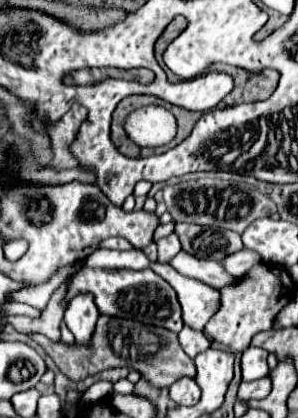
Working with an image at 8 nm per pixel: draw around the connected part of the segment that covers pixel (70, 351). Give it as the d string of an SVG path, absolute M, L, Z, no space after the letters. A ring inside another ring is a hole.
M99 316L89 346L83 346L79 342L65 344L63 340L51 340L37 332L29 336L47 352L47 356L57 364L57 368L71 380L83 380L113 366L135 368L145 380L149 380L157 388L169 388L179 376L195 378L195 364L179 346L177 334L165 328L139 324L135 320L123 320L117 316Z

